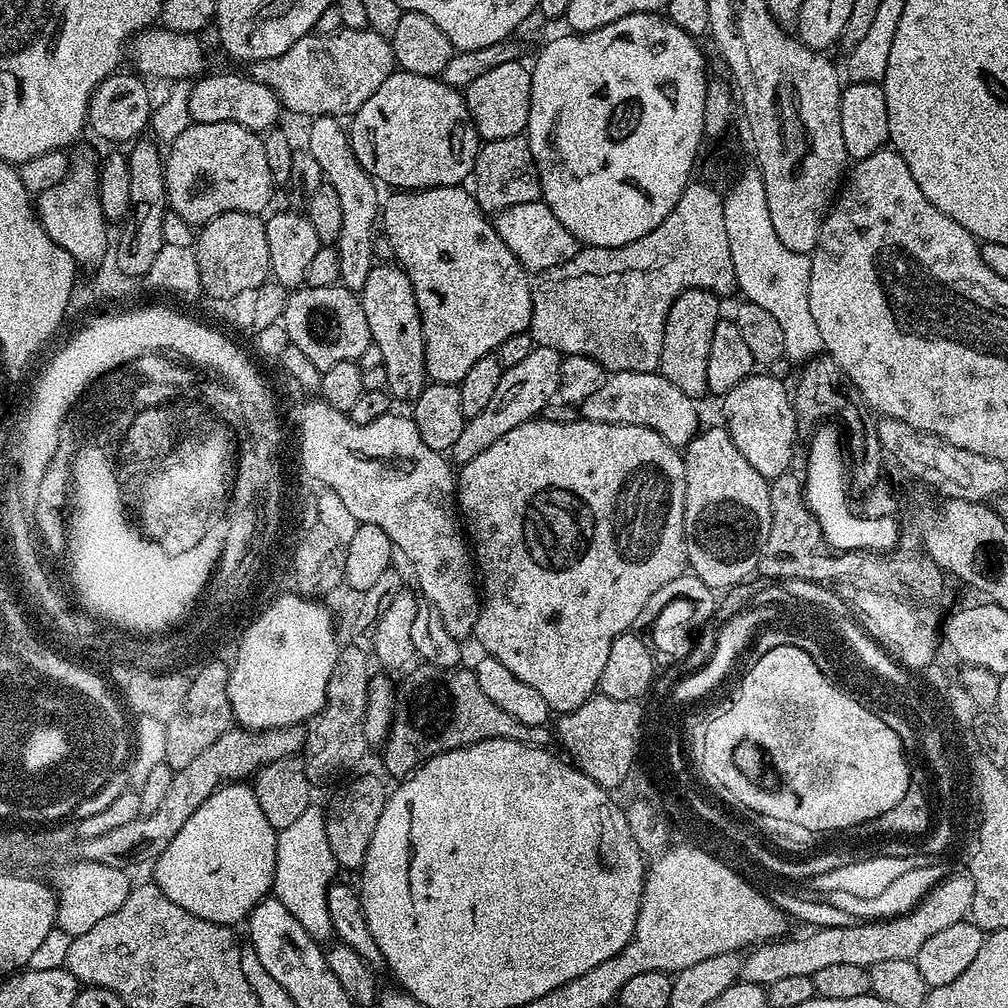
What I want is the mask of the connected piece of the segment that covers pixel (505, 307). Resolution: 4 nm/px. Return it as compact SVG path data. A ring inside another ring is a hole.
M467 187L396 190L391 195L392 197L388 201L385 199L382 204L382 224L384 222L382 234L389 240L390 246L393 247L395 263L404 269L405 274L408 275L414 286L414 298L418 302L420 321L422 322L424 349L426 350L426 370L428 371L429 381L433 384L459 386L462 378L466 378L470 366L474 366L474 362L478 362L478 358L493 355L500 344L506 342L506 338L510 338L519 332L529 331L528 323L532 317L532 286L529 273L525 272L524 267L520 265L519 258L510 250L510 246L506 246L506 242L502 242L502 238L498 238L495 223L480 209L480 204L476 201L475 195Z

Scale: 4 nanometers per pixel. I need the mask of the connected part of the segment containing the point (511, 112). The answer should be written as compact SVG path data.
M519 59L502 62L494 70L486 70L470 86L463 89L464 101L468 104L470 118L478 130L481 141L487 142L498 138L514 138L527 129L530 118L530 86L532 74L527 67L519 64Z

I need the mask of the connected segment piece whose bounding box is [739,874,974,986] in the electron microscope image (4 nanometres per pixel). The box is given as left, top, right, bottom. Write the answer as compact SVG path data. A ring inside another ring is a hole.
M948 874L935 888L928 891L927 896L911 912L905 912L902 916L894 916L890 920L857 922L852 926L833 929L817 928L809 931L809 936L804 936L801 940L780 938L775 942L755 945L740 961L739 979L746 984L767 986L782 978L812 977L825 966L836 964L869 969L874 962L887 962L889 958L911 960L933 934L946 930L946 926L954 926L954 922L969 919L973 902L972 877L967 874Z

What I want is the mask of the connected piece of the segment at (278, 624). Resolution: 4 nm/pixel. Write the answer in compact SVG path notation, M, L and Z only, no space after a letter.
M281 598L280 604L267 612L265 620L259 620L256 628L242 638L240 661L234 662L232 701L235 706L235 723L249 730L265 728L291 728L311 721L325 706L327 680L334 670L341 645L336 644L336 624L333 609L324 612L315 604L304 604L302 598Z

